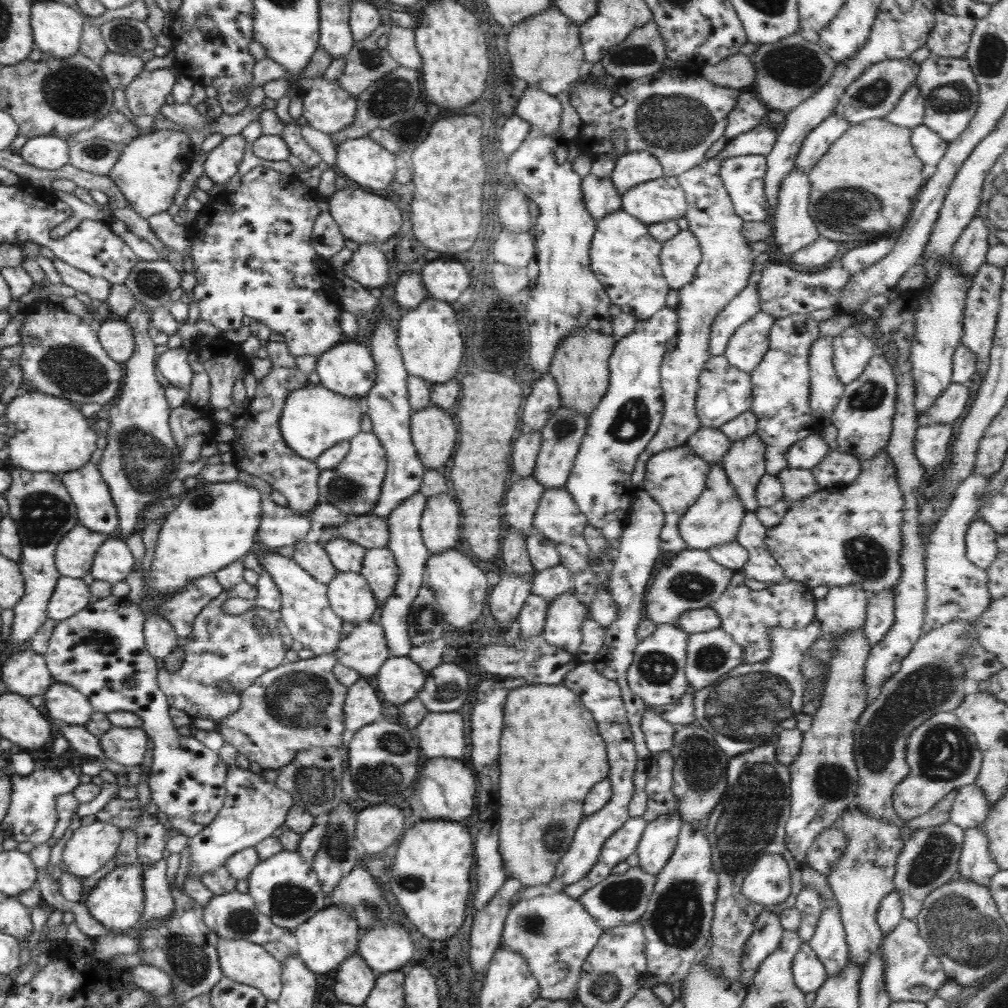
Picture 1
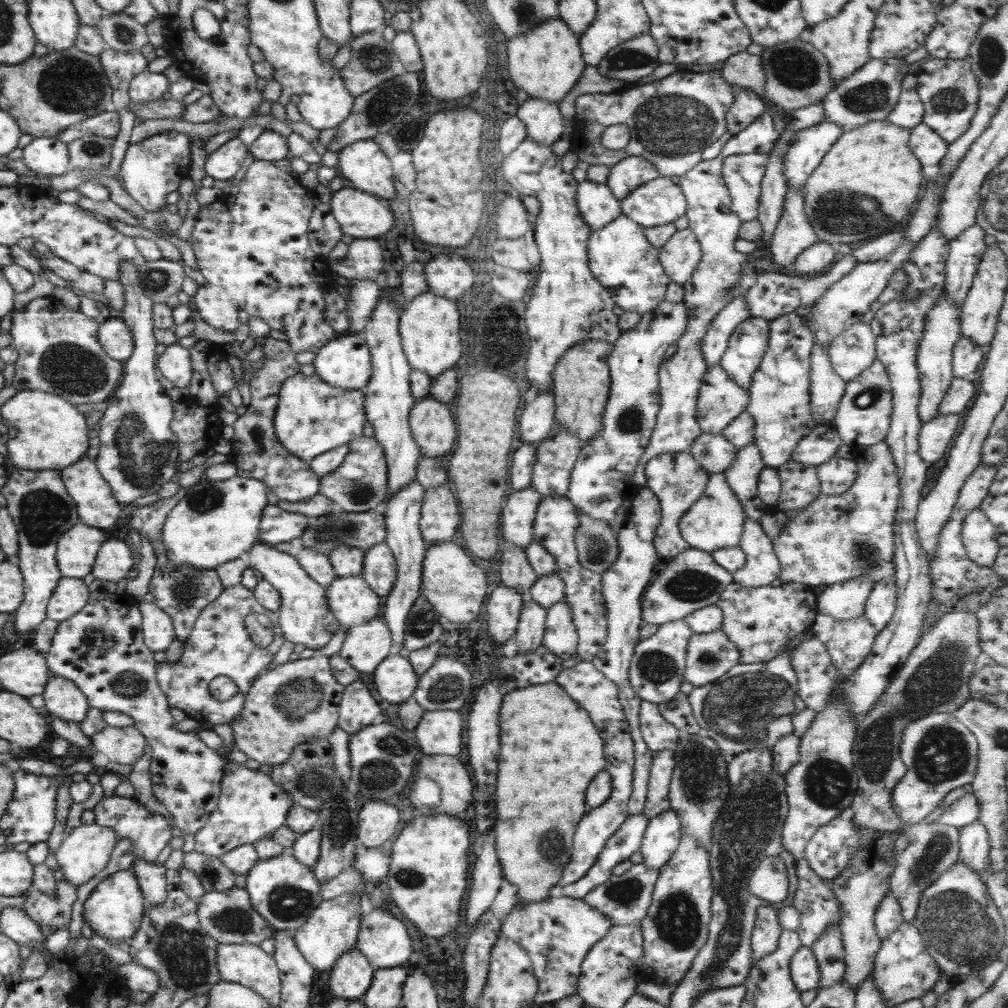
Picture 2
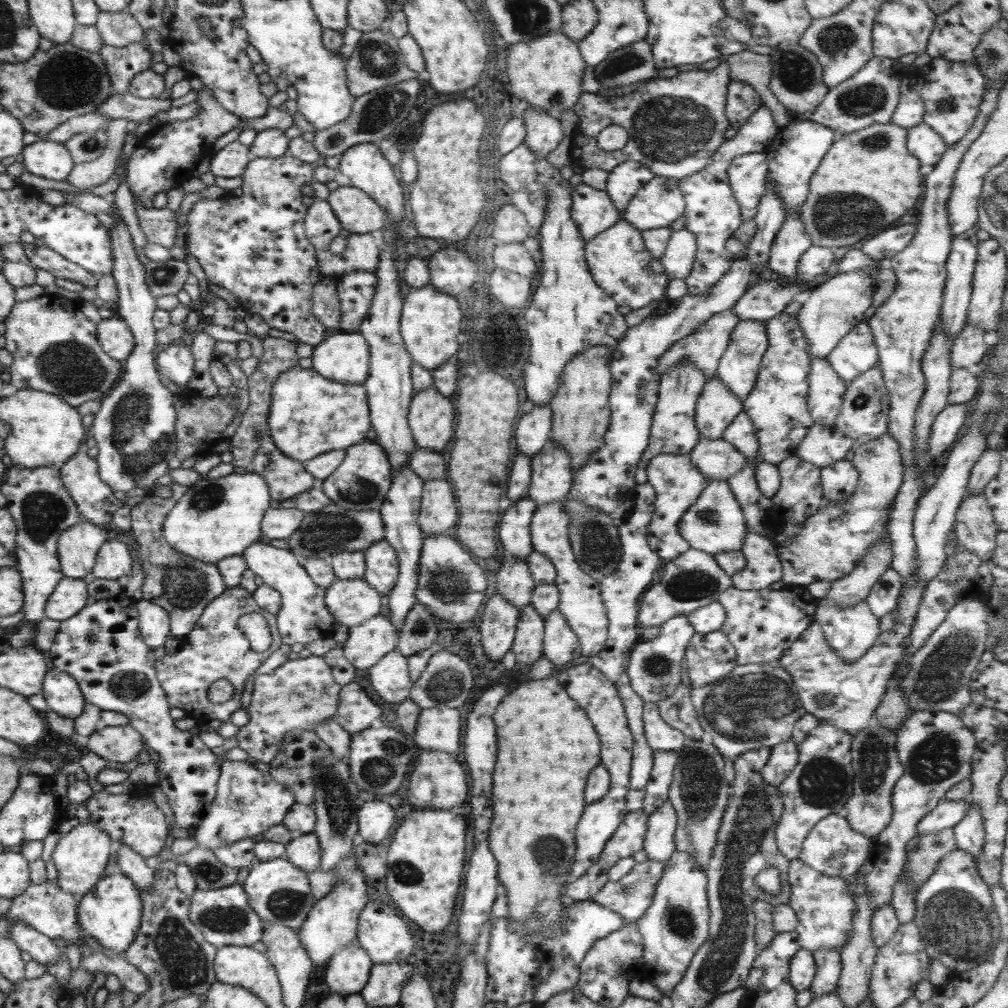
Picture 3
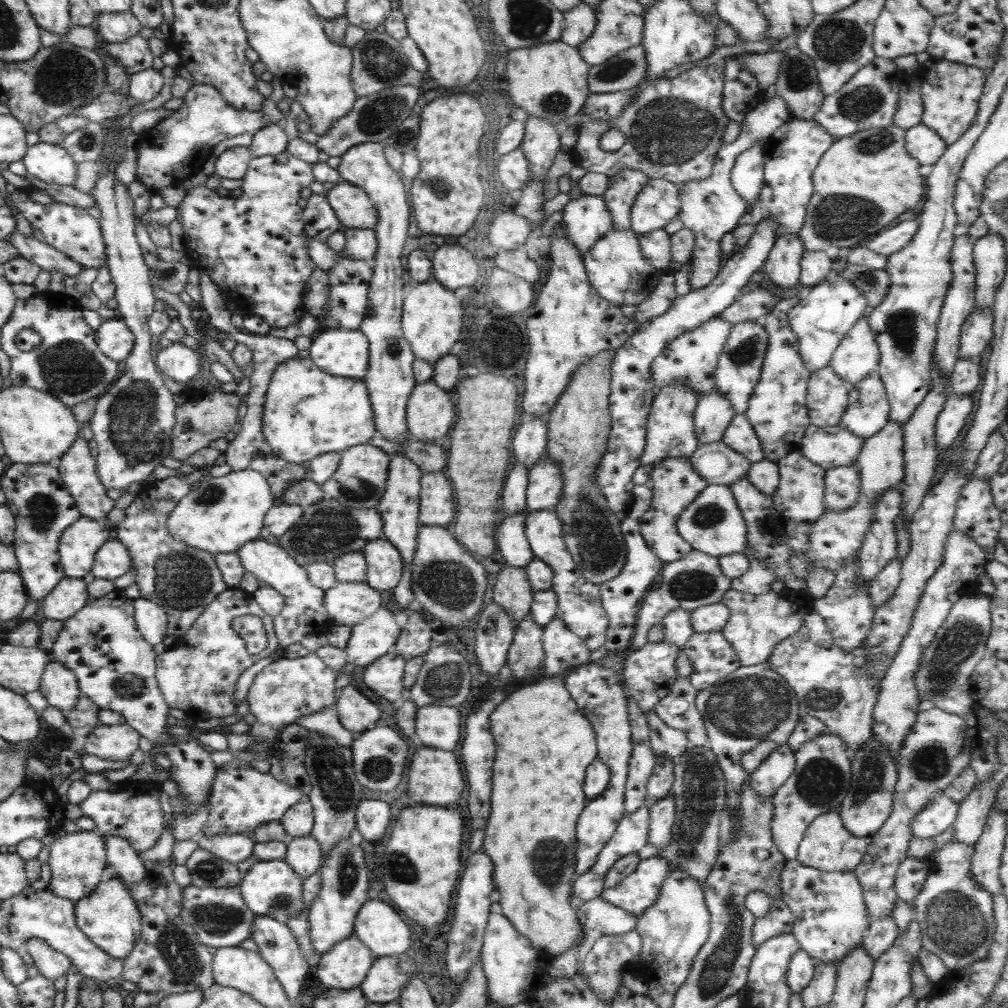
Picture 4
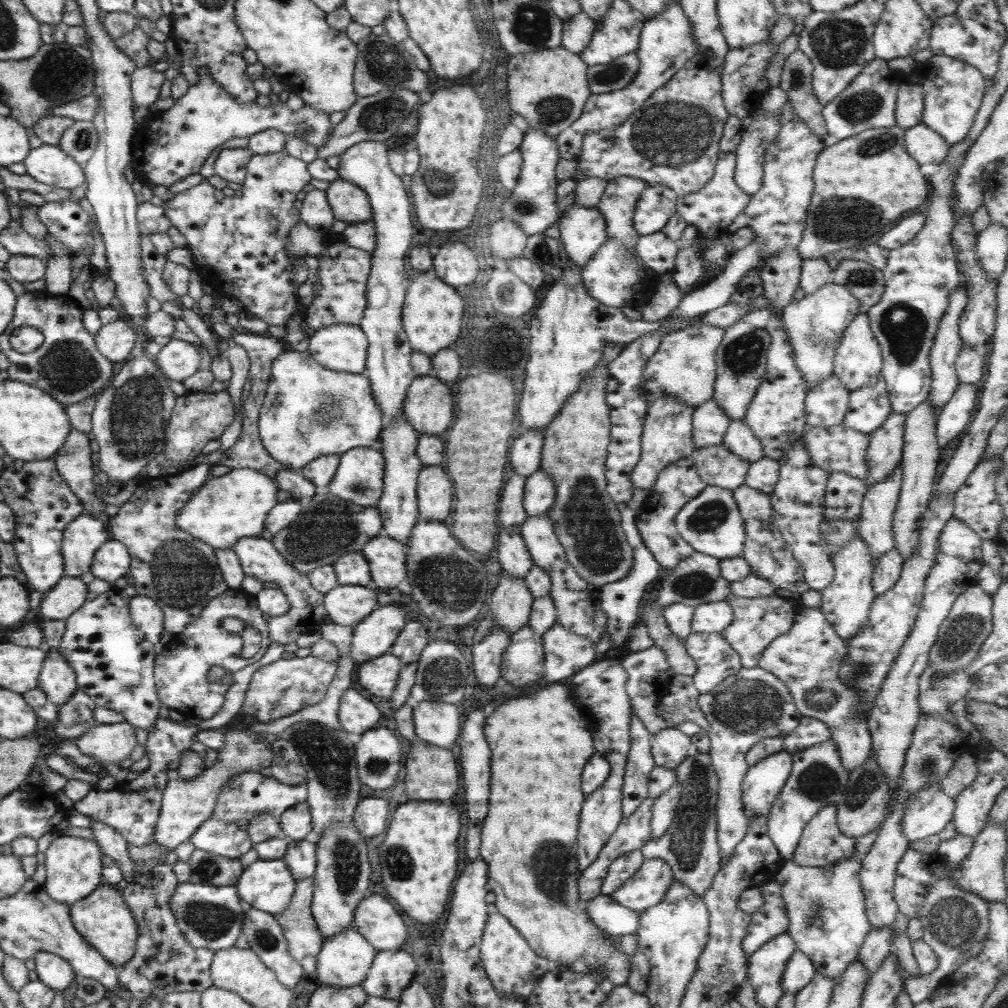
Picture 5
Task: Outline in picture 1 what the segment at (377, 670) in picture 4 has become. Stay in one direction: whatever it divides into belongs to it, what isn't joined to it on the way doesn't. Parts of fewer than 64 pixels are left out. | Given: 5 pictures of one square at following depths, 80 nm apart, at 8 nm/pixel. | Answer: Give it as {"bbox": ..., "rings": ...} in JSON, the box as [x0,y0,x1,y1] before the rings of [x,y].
{"bbox":[375,656,425,705],"rings":[[[390,656],[375,674],[375,688],[381,699],[399,705],[412,699],[421,690],[425,671],[408,656]]]}

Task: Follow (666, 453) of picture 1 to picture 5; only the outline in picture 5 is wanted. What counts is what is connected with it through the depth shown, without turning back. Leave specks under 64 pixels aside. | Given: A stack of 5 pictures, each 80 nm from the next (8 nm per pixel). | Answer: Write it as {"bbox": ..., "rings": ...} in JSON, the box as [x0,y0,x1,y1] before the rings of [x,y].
{"bbox":[635,457,707,571],"rings":[[[691,457],[678,459],[664,466],[657,473],[657,479],[655,479],[655,483],[653,483],[653,487],[649,491],[651,496],[645,500],[643,510],[635,517],[635,527],[637,527],[645,548],[651,552],[653,558],[660,564],[660,571],[671,570],[677,563],[685,560],[694,551],[677,534],[674,526],[674,518],[677,512],[689,500],[698,496],[705,486],[707,485],[699,479],[695,468],[693,468]]]}

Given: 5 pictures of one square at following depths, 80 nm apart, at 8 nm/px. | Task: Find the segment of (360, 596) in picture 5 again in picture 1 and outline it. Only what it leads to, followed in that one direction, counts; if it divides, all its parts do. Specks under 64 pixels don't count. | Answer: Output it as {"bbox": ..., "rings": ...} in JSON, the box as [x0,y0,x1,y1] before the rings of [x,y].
{"bbox":[326,572,377,622],"rings":[[[339,572],[326,584],[329,609],[342,622],[367,622],[377,609],[366,580],[357,572]]]}

